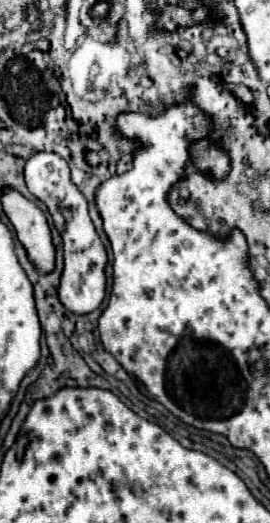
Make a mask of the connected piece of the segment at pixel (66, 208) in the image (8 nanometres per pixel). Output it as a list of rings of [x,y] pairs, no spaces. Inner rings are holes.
[[[39,152],[31,160],[27,160],[27,164],[25,164],[25,182],[27,182],[27,188],[31,190],[31,194],[47,206],[47,210],[49,210],[49,214],[51,214],[51,218],[53,218],[53,222],[55,222],[55,226],[57,226],[57,230],[61,232],[61,238],[63,238],[63,258],[65,258],[63,264],[65,266],[63,266],[61,280],[59,280],[59,300],[61,300],[61,304],[73,314],[89,314],[89,312],[97,310],[101,306],[103,294],[105,294],[107,256],[103,254],[103,242],[99,240],[95,226],[93,226],[91,218],[87,216],[87,200],[71,181],[67,161],[59,154]]]

